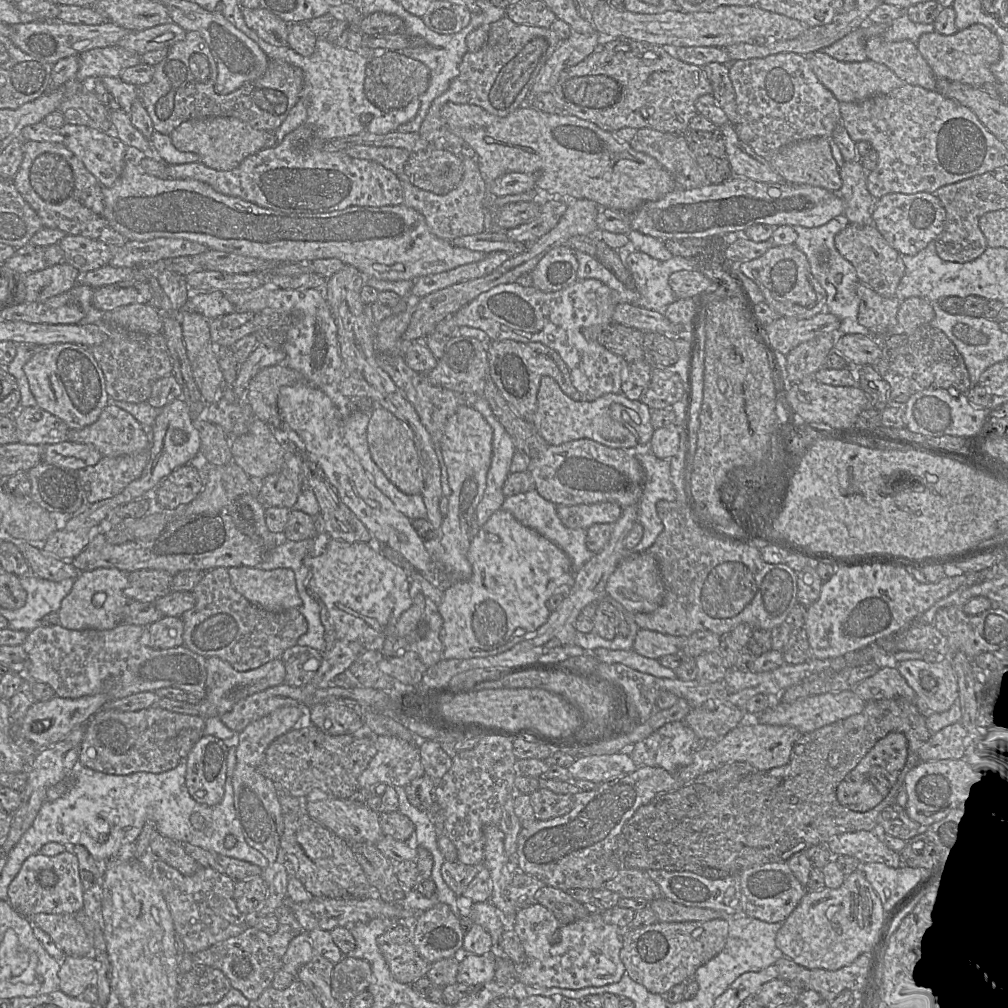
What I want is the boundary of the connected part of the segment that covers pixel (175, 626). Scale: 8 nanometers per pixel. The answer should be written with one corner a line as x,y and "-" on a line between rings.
163,616
144,627
141,643
156,649
183,645
184,626
180,617

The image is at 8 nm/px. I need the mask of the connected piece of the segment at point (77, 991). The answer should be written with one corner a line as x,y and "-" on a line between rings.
68,955
60,963
59,989
66,995
82,998
85,989
95,983
98,961
93,955
75,957

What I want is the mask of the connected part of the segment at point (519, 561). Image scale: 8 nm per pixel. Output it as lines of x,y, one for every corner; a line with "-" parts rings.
499,509
495,511
484,525
482,525
471,541
468,551
468,560
472,566
472,576
465,581
453,582
446,590
442,591
443,596
437,606
443,619
441,630
441,641
443,644
443,659
468,659
475,657
493,656
503,653
513,647
520,640
532,636
536,630
548,619
550,610
548,609
548,599
556,591
568,592
569,587
574,582
575,571
572,568
568,556
553,542
539,534
537,531
521,524
510,512

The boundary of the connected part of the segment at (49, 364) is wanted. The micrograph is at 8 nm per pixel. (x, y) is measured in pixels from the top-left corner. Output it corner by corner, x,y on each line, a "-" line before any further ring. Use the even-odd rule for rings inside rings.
75,343
39,345
24,365
24,372
37,406
62,419
70,429
93,424
109,404
103,371
86,346

